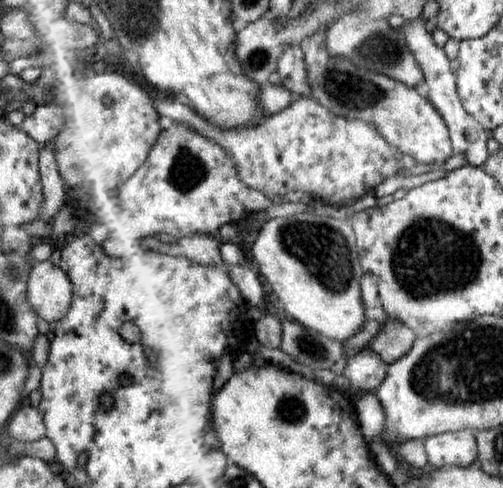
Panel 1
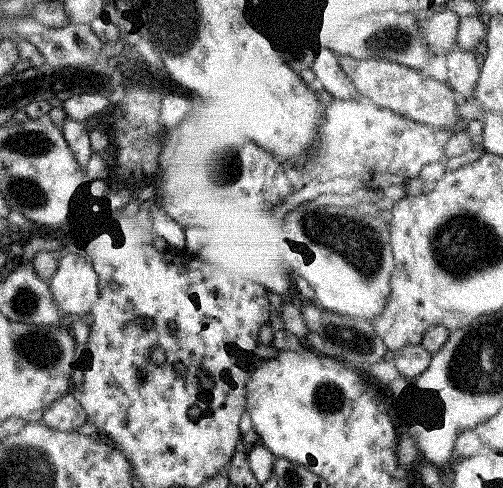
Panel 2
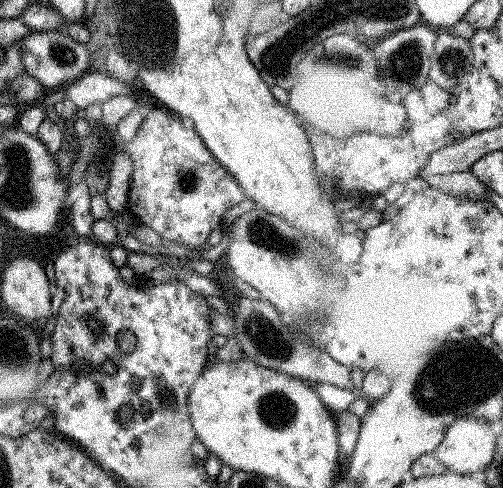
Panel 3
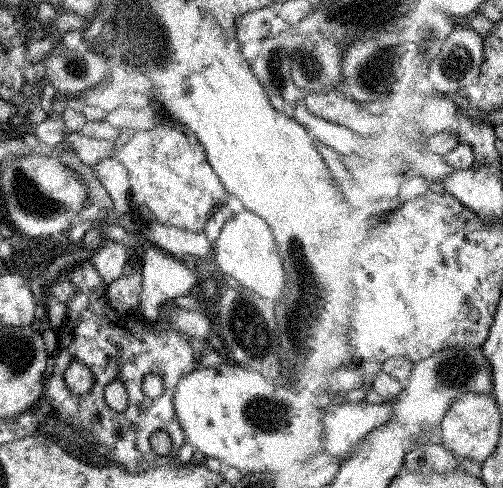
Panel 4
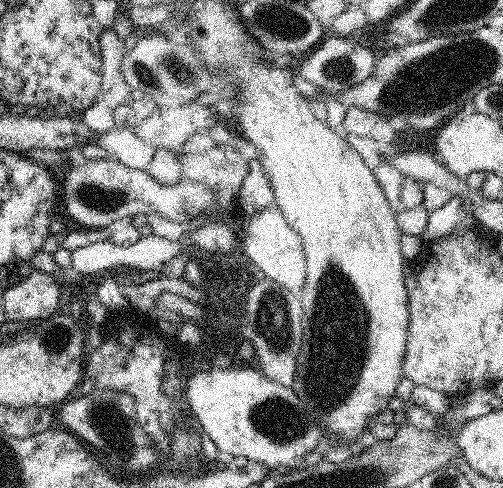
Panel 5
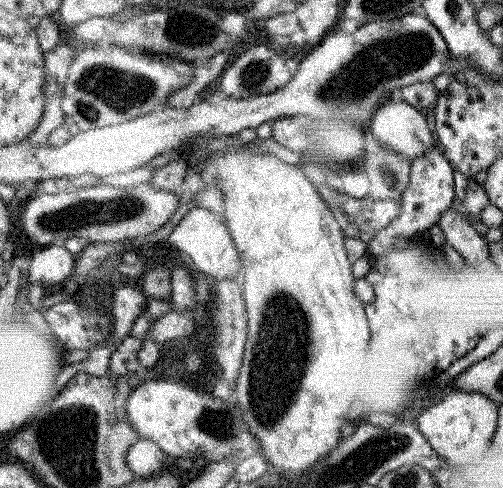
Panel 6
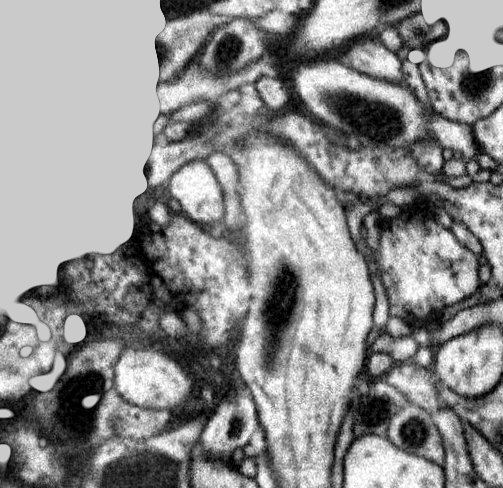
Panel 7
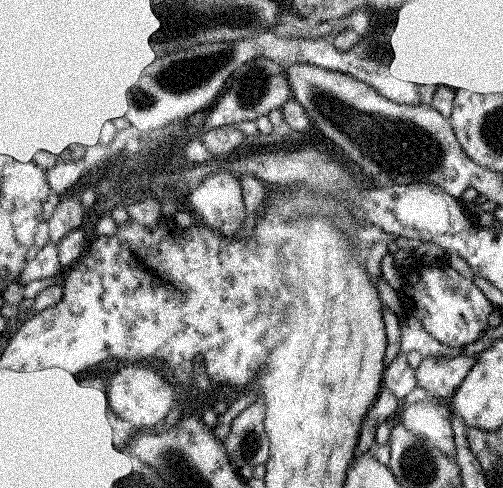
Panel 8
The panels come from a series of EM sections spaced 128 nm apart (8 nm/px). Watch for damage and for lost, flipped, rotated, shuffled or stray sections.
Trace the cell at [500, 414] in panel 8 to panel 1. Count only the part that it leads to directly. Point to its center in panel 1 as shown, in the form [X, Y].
[454, 450]

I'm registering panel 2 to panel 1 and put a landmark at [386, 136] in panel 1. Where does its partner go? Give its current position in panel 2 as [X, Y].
[419, 123]

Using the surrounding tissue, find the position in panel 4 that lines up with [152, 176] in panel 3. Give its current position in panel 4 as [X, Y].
[151, 182]

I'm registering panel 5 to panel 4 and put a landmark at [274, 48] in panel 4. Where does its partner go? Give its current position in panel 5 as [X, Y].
[323, 55]

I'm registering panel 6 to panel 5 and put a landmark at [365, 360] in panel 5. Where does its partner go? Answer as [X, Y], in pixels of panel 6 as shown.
[315, 362]

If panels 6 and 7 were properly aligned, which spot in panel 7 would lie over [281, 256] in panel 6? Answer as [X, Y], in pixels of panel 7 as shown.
[279, 212]

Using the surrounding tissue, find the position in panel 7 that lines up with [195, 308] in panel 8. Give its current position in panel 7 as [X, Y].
[176, 290]

